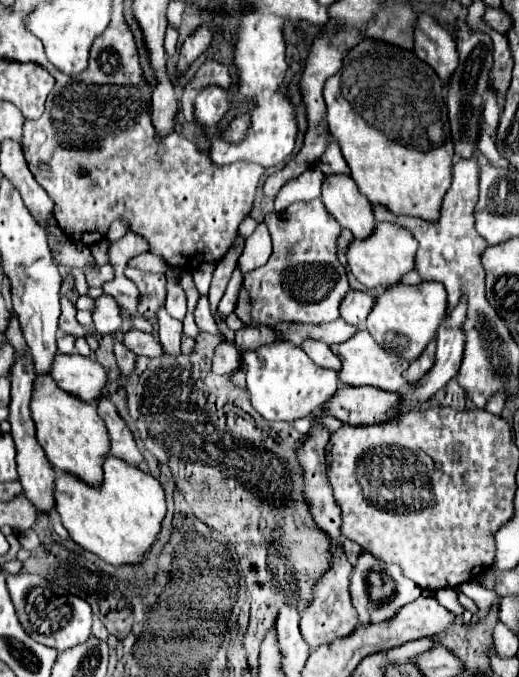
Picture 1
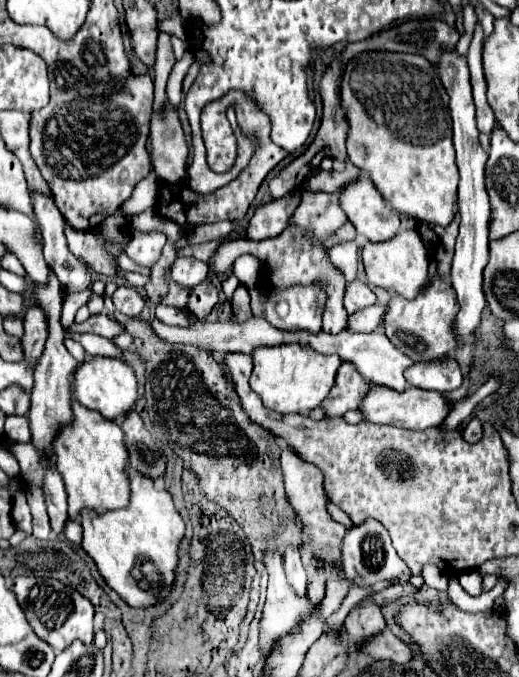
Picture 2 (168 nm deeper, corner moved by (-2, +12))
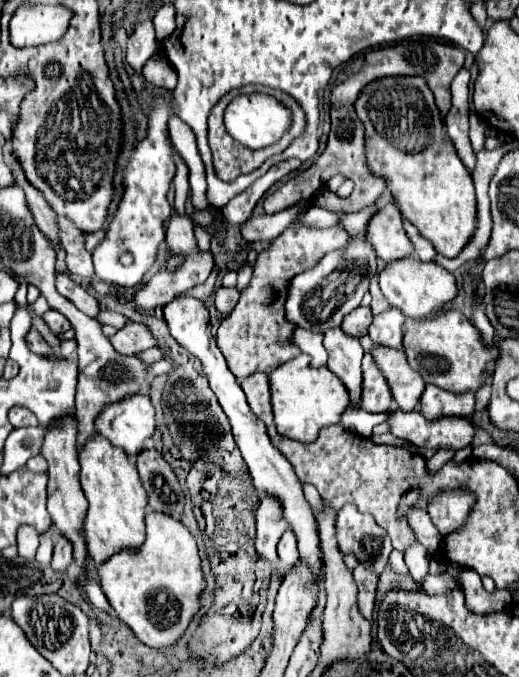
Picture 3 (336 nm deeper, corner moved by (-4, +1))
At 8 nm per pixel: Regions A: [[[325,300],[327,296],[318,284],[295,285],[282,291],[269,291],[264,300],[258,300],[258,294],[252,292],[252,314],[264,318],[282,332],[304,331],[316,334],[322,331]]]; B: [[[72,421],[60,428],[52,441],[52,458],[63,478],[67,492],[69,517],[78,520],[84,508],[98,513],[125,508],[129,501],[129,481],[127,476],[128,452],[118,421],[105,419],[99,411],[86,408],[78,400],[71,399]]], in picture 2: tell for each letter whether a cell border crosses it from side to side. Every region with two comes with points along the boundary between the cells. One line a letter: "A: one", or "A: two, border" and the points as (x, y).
A: one
B: one

